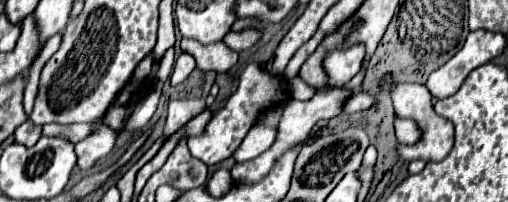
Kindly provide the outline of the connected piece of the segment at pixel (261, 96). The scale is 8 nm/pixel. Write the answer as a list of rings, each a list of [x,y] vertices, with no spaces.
[[[246,68],[240,74],[238,82],[240,82],[238,90],[230,96],[230,100],[226,102],[226,106],[218,114],[214,114],[214,118],[206,126],[206,132],[202,136],[192,136],[192,138],[186,140],[190,154],[194,158],[202,160],[208,166],[214,166],[214,164],[226,160],[228,156],[232,156],[232,152],[240,146],[240,142],[244,140],[244,136],[248,134],[248,130],[254,126],[254,122],[256,122],[256,118],[260,116],[262,110],[266,110],[270,104],[274,106],[274,104],[290,98],[288,86],[282,84],[282,82],[278,82],[272,74],[262,72],[260,68],[252,68],[252,70]]]

